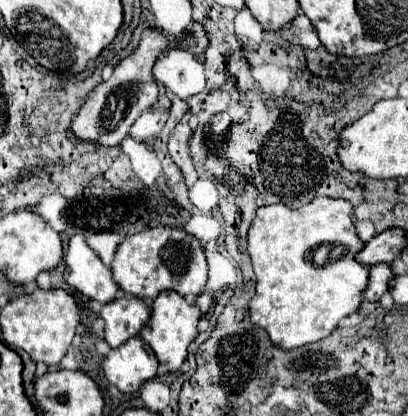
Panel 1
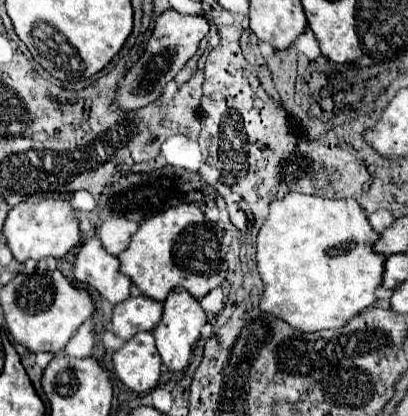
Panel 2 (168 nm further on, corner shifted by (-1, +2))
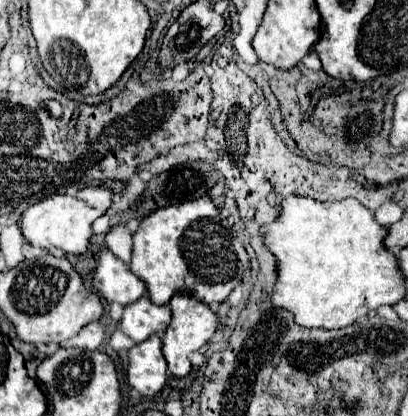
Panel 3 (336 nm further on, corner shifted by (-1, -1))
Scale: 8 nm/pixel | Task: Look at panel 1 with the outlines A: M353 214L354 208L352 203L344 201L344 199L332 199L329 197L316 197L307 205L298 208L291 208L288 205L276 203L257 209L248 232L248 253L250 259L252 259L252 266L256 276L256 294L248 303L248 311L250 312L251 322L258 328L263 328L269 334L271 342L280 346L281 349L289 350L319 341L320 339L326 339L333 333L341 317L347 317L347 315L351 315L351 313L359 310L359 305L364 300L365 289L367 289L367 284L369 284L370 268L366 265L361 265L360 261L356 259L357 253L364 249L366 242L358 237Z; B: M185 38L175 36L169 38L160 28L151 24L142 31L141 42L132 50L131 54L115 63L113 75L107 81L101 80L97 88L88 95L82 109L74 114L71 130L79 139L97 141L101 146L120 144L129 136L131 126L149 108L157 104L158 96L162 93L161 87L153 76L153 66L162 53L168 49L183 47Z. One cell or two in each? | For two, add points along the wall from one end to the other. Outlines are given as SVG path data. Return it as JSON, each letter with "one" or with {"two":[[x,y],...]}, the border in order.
{"A":"one","B":"one"}

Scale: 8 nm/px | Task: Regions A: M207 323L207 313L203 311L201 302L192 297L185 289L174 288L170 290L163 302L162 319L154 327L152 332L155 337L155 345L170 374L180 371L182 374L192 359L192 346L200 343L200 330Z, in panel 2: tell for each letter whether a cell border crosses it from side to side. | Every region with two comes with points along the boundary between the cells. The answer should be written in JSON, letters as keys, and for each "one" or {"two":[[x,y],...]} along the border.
{"A":"one"}

